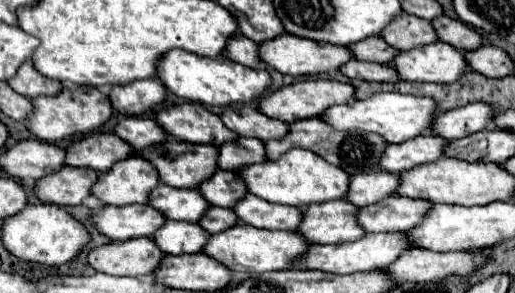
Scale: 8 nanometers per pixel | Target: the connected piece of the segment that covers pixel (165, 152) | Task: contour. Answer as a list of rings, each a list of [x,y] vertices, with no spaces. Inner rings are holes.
[[[166,137],[166,143],[158,143],[156,147],[132,149],[132,155],[150,161],[158,171],[160,183],[178,187],[178,189],[194,189],[194,187],[198,187],[198,183],[210,179],[212,173],[216,171],[218,149],[212,145],[194,145],[194,143],[178,141],[176,137]]]

